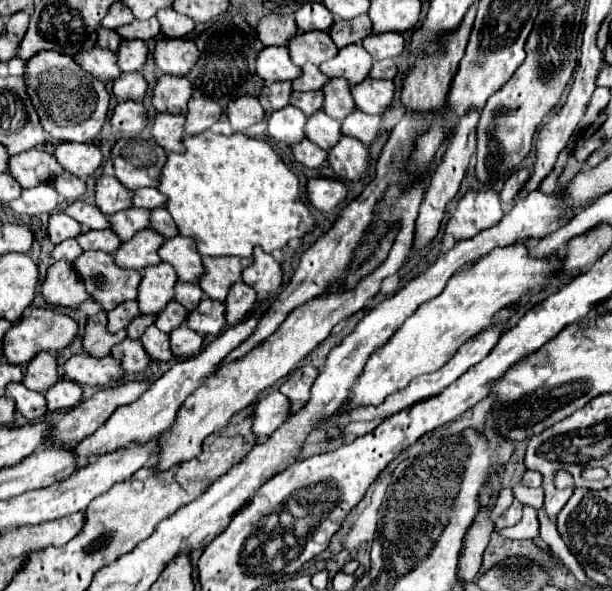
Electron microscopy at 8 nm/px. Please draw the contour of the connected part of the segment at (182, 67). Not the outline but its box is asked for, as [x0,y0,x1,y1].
[153,39,199,75]

